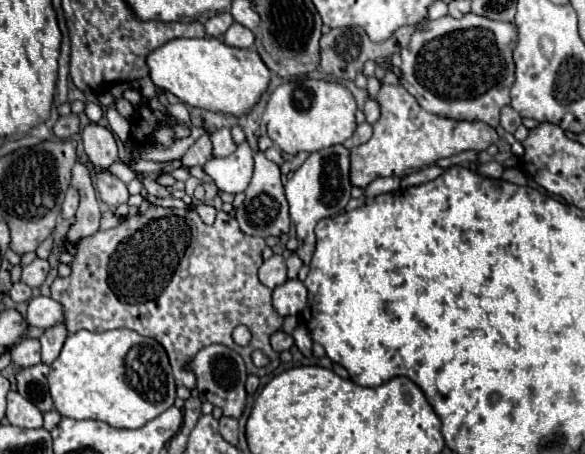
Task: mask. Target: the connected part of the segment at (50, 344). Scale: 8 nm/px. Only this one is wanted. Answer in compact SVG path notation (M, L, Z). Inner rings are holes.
M62 322L56 324L56 326L52 326L52 328L46 328L46 330L44 330L44 334L40 336L42 362L44 362L44 364L52 364L52 362L58 358L62 346L64 346L66 336L68 336L68 330L66 330L66 326L64 326Z

